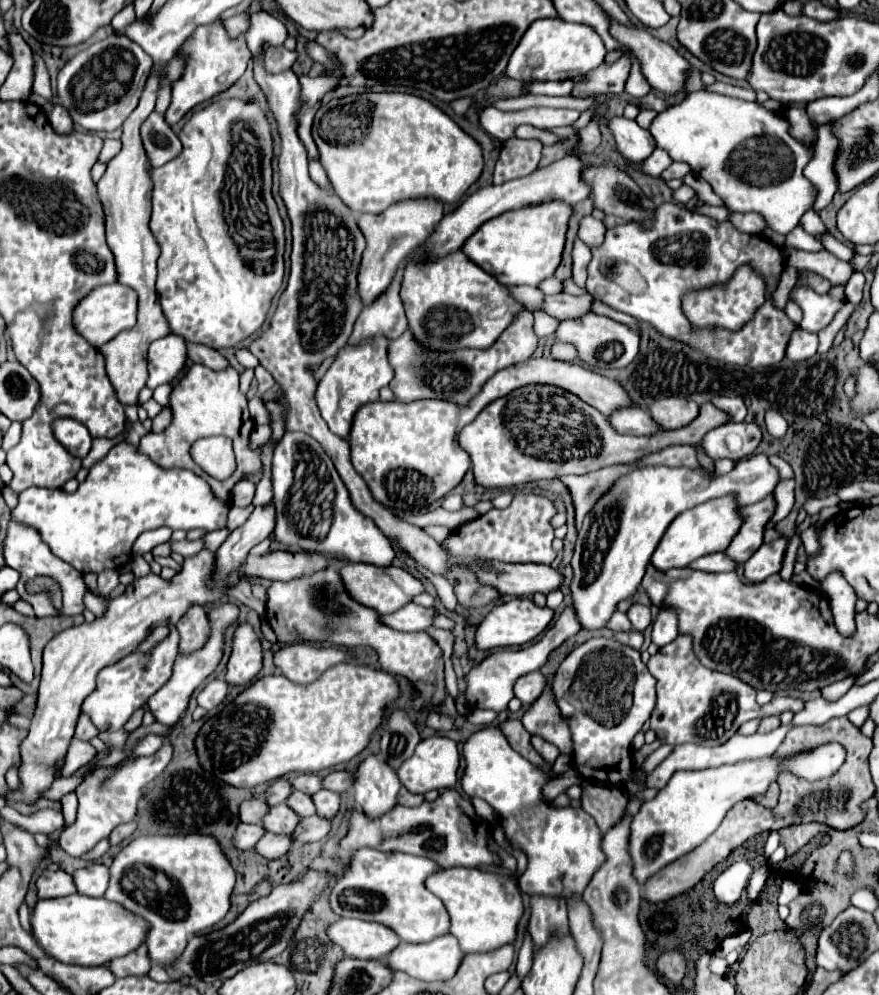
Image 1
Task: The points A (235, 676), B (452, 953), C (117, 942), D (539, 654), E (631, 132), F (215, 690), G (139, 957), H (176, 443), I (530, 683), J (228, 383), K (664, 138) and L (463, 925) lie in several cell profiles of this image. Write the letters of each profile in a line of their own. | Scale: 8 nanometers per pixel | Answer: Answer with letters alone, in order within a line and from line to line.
A
B
C
D
E
F
G
H J
I
K
L

